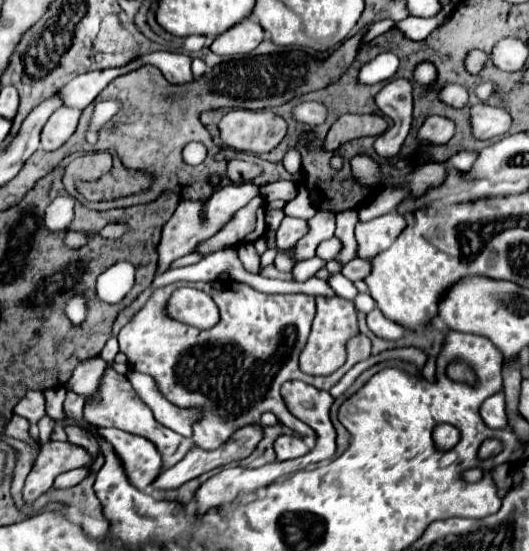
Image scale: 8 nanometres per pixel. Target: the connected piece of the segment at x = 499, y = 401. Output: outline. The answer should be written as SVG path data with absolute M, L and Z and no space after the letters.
M503 391L491 395L491 397L481 405L481 419L485 421L487 427L493 427L493 429L505 429L505 427L507 427L505 395L503 395Z

